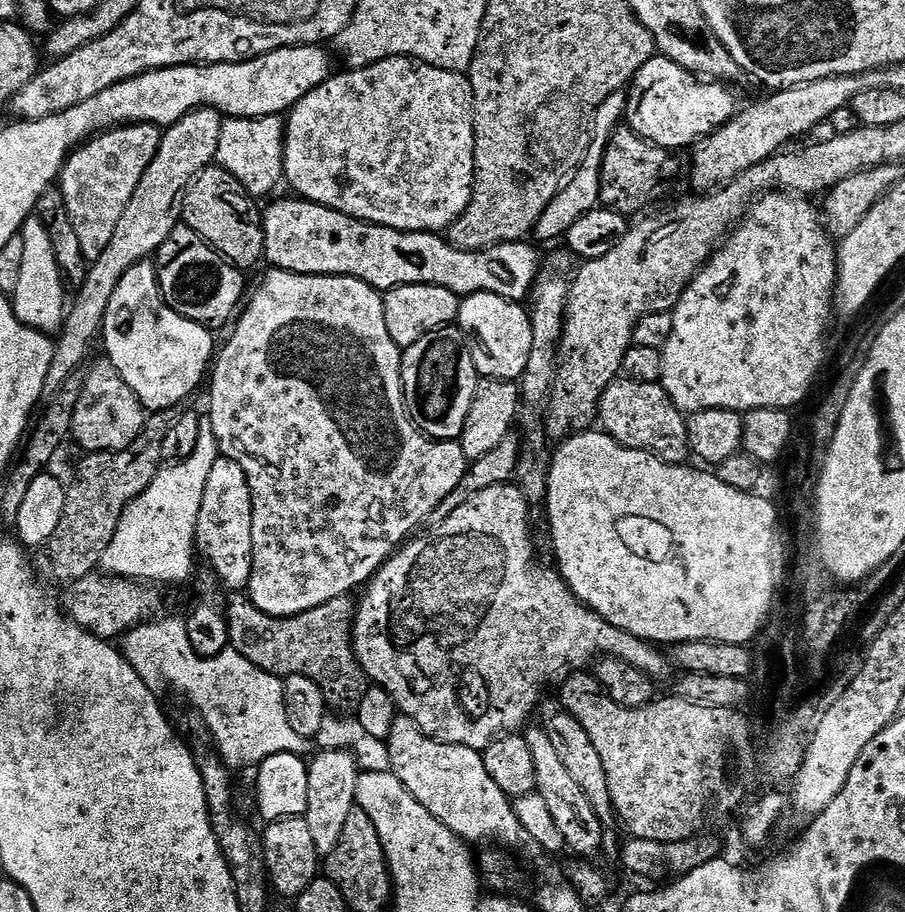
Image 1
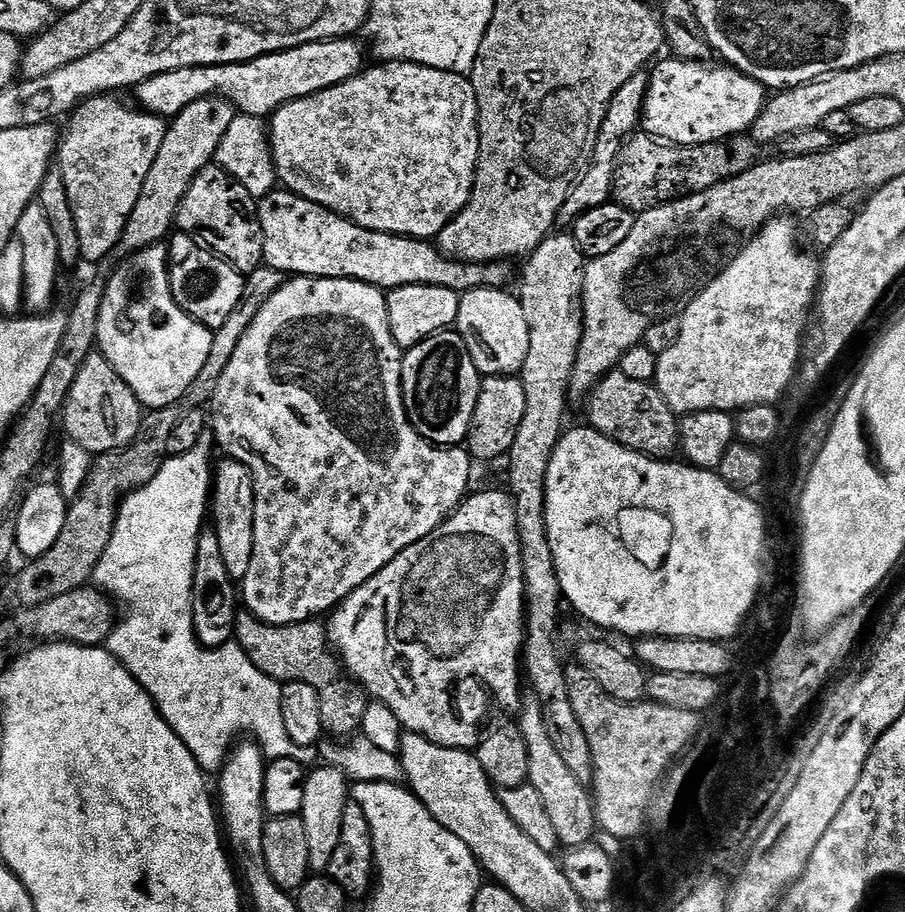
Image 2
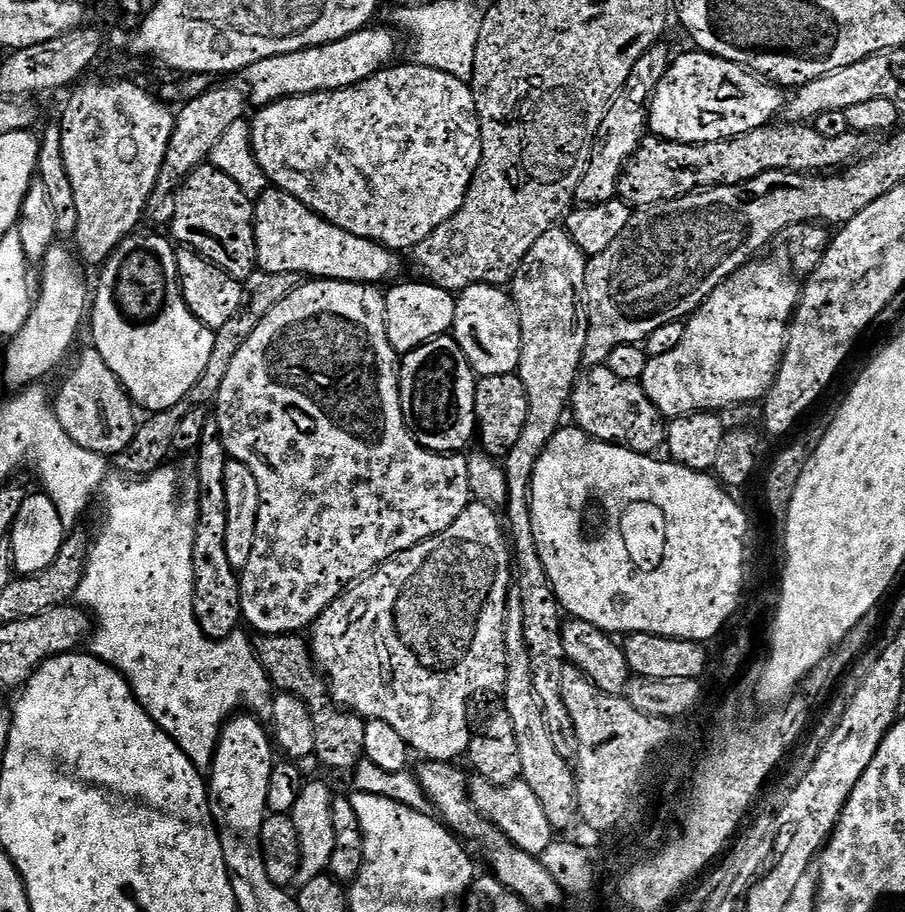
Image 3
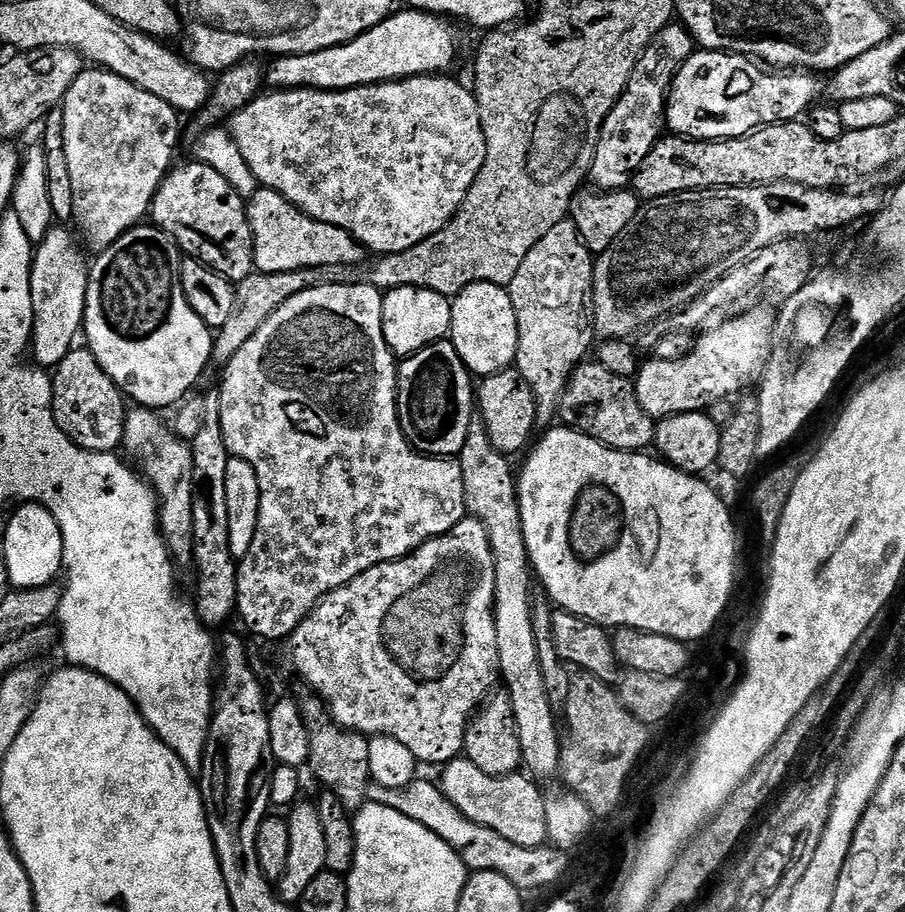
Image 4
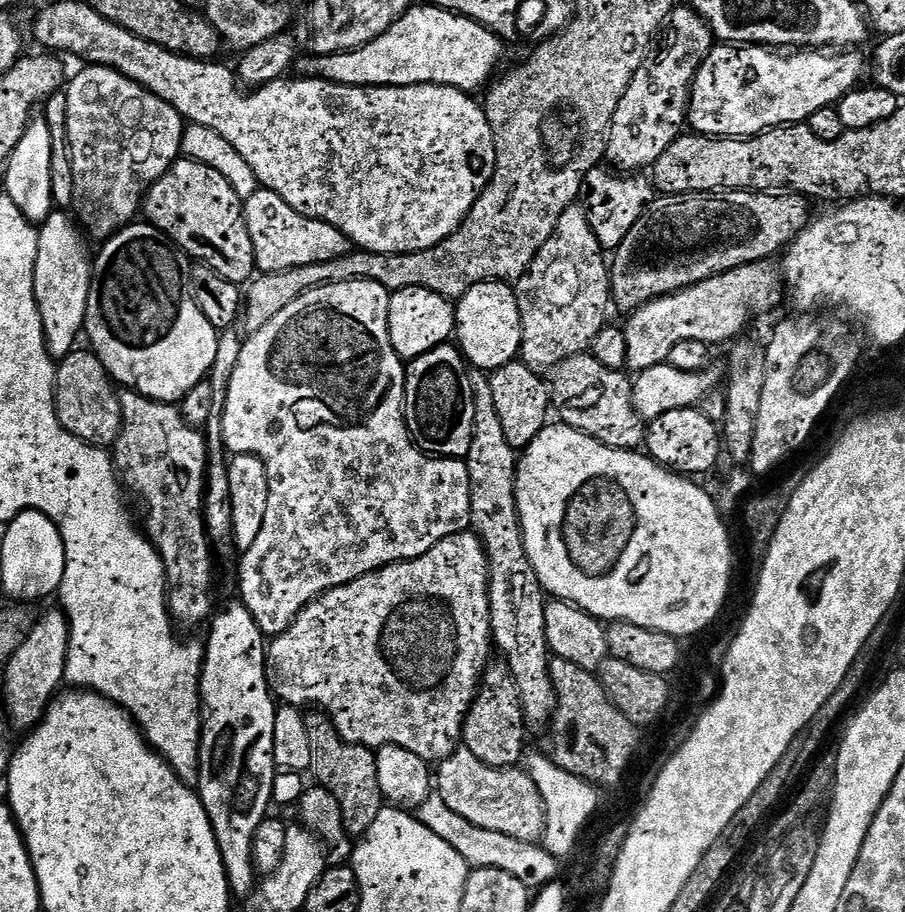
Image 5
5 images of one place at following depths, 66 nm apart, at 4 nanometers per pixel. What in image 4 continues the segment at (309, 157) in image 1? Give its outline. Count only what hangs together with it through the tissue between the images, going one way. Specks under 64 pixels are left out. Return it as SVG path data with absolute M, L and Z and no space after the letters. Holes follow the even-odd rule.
M444 74L411 76L405 80L388 80L384 84L367 84L365 88L343 88L341 92L323 92L321 88L285 88L273 91L272 96L261 94L252 100L242 111L230 120L230 131L236 145L242 150L242 158L250 166L257 181L263 187L282 194L298 210L310 218L346 230L359 244L372 254L396 253L416 246L424 239L442 230L453 215L460 209L460 204L467 196L471 184L478 178L487 158L484 127L480 121L480 107L476 105L475 95L468 92L456 80L447 80Z

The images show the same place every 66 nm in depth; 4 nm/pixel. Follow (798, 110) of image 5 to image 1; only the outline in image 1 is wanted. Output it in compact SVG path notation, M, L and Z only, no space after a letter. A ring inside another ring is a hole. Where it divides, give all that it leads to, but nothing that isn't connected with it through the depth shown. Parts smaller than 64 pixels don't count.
M659 54L651 56L636 71L627 89L627 127L637 136L656 144L659 148L677 150L676 148L686 147L687 149L695 145L696 141L719 130L727 120L737 115L735 94L720 83L724 82L701 78L697 73L670 62L670 58L665 56Z

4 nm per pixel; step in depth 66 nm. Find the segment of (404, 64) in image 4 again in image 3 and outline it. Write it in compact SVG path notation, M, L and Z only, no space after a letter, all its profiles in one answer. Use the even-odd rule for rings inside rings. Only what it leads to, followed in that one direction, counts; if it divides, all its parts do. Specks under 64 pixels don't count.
M376 27L363 28L360 32L324 44L321 48L303 48L301 52L254 62L242 73L242 79L245 80L243 83L250 89L251 103L253 100L256 106L263 106L285 100L288 96L309 96L311 92L337 92L339 88L353 88L355 84L368 80L375 72L389 67L397 59L395 34Z

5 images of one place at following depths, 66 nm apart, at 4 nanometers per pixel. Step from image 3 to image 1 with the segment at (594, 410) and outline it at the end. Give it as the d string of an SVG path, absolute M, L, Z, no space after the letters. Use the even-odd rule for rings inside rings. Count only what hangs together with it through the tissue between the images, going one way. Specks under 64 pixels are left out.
M617 378L602 394L598 424L624 448L648 452L667 464L687 465L692 456L685 413L666 394L663 384Z

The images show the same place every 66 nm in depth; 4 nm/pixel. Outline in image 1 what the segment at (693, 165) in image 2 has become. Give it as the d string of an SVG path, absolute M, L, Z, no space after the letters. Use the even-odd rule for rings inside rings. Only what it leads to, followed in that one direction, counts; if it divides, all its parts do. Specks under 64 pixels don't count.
M627 126L617 127L613 132L616 133L609 138L608 149L602 155L600 204L632 218L635 212L645 211L643 208L663 190L664 182L679 172L680 164L669 149L651 144Z

